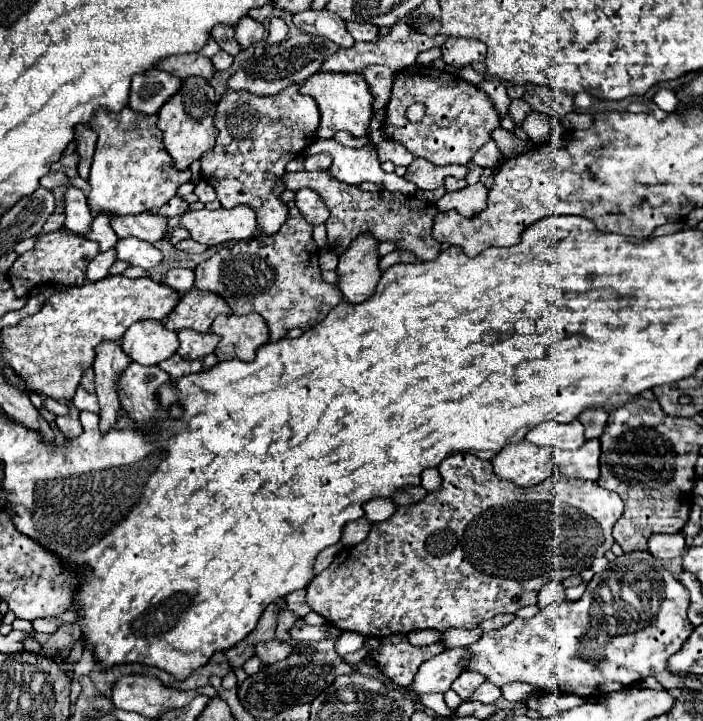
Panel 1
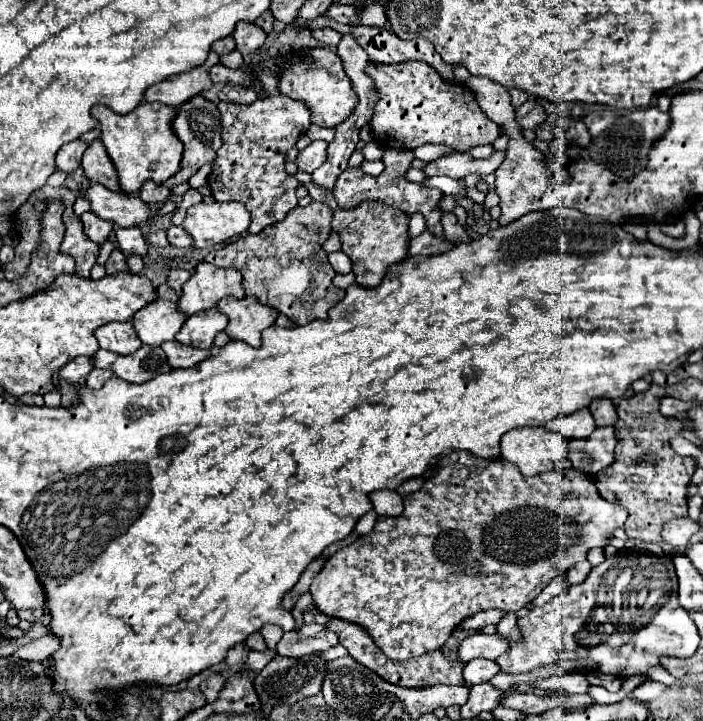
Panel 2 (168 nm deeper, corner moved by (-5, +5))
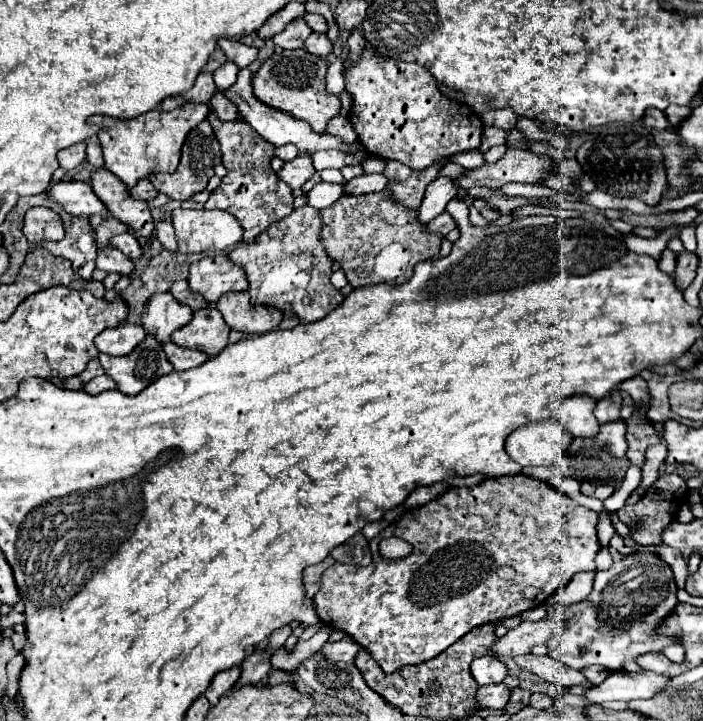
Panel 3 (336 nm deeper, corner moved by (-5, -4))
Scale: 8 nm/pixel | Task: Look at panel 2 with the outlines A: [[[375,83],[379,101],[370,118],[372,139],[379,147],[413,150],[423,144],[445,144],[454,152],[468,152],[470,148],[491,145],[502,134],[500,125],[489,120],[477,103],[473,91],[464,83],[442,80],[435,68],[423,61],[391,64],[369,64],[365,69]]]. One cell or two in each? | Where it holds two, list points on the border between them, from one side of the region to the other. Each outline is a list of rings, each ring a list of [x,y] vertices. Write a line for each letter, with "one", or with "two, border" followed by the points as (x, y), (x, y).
A: one

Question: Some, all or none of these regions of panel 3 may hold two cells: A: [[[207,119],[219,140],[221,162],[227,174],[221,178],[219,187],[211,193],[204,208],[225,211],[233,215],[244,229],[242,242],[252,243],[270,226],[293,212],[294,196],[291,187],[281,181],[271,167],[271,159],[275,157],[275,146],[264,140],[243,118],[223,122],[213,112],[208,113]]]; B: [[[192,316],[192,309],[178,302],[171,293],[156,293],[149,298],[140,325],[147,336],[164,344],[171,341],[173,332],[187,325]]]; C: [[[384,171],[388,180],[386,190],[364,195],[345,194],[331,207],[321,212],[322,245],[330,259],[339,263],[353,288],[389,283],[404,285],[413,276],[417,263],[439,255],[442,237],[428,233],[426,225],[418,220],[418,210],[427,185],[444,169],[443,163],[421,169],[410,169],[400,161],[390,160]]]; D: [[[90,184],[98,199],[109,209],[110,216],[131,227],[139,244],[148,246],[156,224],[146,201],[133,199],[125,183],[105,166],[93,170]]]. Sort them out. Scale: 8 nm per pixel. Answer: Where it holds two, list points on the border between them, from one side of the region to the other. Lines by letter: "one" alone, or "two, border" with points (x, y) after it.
A: one
B: one
C: two, border (386, 189), (390, 197), (397, 203), (417, 211)
D: one

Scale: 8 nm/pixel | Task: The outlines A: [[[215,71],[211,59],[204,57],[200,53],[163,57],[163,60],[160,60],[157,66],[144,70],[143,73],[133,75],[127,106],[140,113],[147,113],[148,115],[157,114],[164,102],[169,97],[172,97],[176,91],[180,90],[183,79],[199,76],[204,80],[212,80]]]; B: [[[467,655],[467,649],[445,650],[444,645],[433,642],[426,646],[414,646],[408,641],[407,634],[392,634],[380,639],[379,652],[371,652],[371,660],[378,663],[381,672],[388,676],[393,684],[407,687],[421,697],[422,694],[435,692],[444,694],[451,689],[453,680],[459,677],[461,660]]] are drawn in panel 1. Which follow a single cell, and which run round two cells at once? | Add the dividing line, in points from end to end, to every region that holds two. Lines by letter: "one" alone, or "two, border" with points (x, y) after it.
A: two, border (156, 67), (178, 76), (182, 80)
B: two, border (445, 650), (428, 658), (417, 669), (409, 684), (409, 688)

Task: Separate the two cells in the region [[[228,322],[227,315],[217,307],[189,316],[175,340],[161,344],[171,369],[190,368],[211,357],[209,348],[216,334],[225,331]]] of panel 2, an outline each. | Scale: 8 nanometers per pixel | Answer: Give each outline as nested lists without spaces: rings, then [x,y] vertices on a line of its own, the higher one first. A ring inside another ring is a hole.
[[[217,307],[211,308],[210,311],[197,312],[187,318],[179,333],[175,335],[175,341],[193,348],[209,349],[214,344],[216,334],[225,331],[228,322],[227,315]]]
[[[175,340],[164,342],[160,348],[165,352],[171,369],[190,368],[211,357],[209,349],[193,348],[193,346],[187,346]]]

